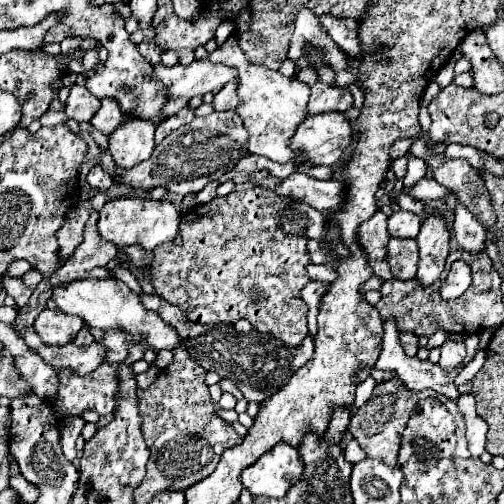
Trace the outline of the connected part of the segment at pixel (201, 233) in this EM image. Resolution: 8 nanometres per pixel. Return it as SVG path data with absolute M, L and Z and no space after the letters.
M242 183L238 185L230 195L226 197L216 197L212 199L210 203L206 205L198 205L194 211L190 211L188 215L182 217L181 223L179 225L180 235L182 235L182 245L177 245L173 242L166 242L161 245L158 245L154 249L154 265L152 265L152 285L156 289L158 295L162 295L168 303L172 305L178 305L182 311L186 311L186 317L194 323L236 323L238 319L248 319L254 329L262 331L262 333L270 333L274 335L276 339L282 339L284 343L288 345L298 345L306 335L308 335L308 327L306 327L306 313L308 313L308 305L302 301L300 297L300 291L302 287L312 281L308 277L308 271L306 267L310 265L310 255L308 255L308 239L306 237L292 237L288 233L284 233L280 229L280 213L292 205L296 199L294 197L280 197L276 195L272 189L264 189L260 187L258 183Z

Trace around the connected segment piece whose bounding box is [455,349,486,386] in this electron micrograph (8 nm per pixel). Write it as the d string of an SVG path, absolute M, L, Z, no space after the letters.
M479 349L476 352L475 358L471 360L465 367L460 371L460 373L455 378L455 384L458 386L462 383L470 381L473 379L474 375L482 368L484 361L486 359L486 350Z

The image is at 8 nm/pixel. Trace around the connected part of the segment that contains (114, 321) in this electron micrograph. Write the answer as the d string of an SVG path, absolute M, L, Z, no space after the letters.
M78 279L66 285L56 285L52 287L52 299L58 305L58 309L62 309L64 313L70 315L78 315L84 319L84 323L88 323L90 327L96 329L106 329L106 327L122 327L126 333L134 335L146 335L142 345L134 345L134 349L130 349L130 357L125 363L132 365L136 361L140 361L144 356L146 347L154 347L156 351L160 349L172 349L180 343L180 337L174 335L174 329L170 329L154 311L148 311L140 297L134 295L122 281L118 279Z

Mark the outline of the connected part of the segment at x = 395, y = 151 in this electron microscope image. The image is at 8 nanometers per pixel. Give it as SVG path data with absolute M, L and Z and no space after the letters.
M404 138L397 140L390 149L390 162L398 157L405 156L416 139Z

